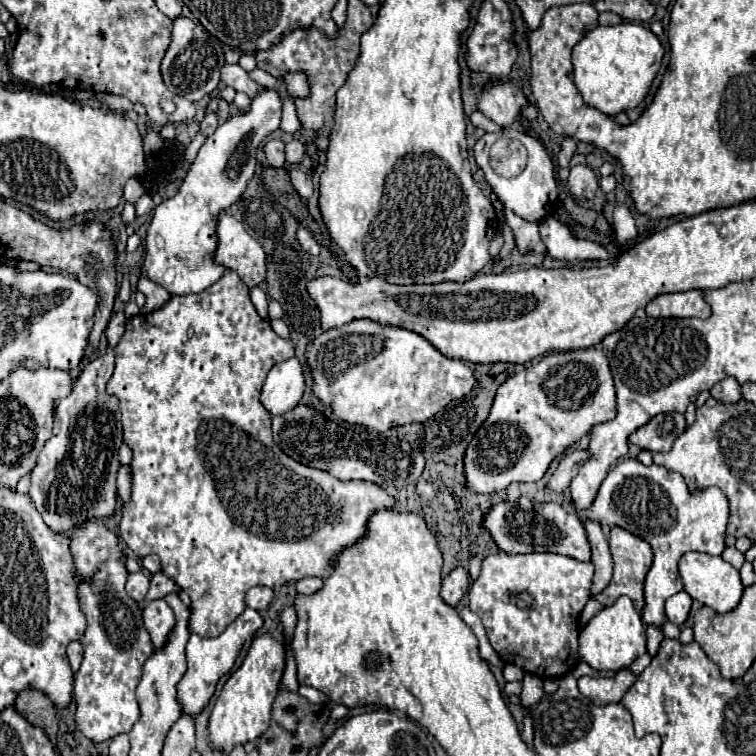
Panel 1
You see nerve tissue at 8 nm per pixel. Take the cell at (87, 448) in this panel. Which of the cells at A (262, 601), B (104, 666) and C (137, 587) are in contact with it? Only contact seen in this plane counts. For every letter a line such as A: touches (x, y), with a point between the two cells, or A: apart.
A: apart
B: touches (87, 522)
C: apart

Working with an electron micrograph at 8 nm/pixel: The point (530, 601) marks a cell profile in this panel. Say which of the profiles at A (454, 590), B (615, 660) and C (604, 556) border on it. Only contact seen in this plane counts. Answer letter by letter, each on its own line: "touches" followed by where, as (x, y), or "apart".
A: touches (468, 590)
B: touches (577, 646)
C: touches (592, 577)

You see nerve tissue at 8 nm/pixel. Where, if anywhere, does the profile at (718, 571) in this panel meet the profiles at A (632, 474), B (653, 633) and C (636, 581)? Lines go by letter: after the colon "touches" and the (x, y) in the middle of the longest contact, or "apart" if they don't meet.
A: touches (682, 555)
B: apart
C: apart

